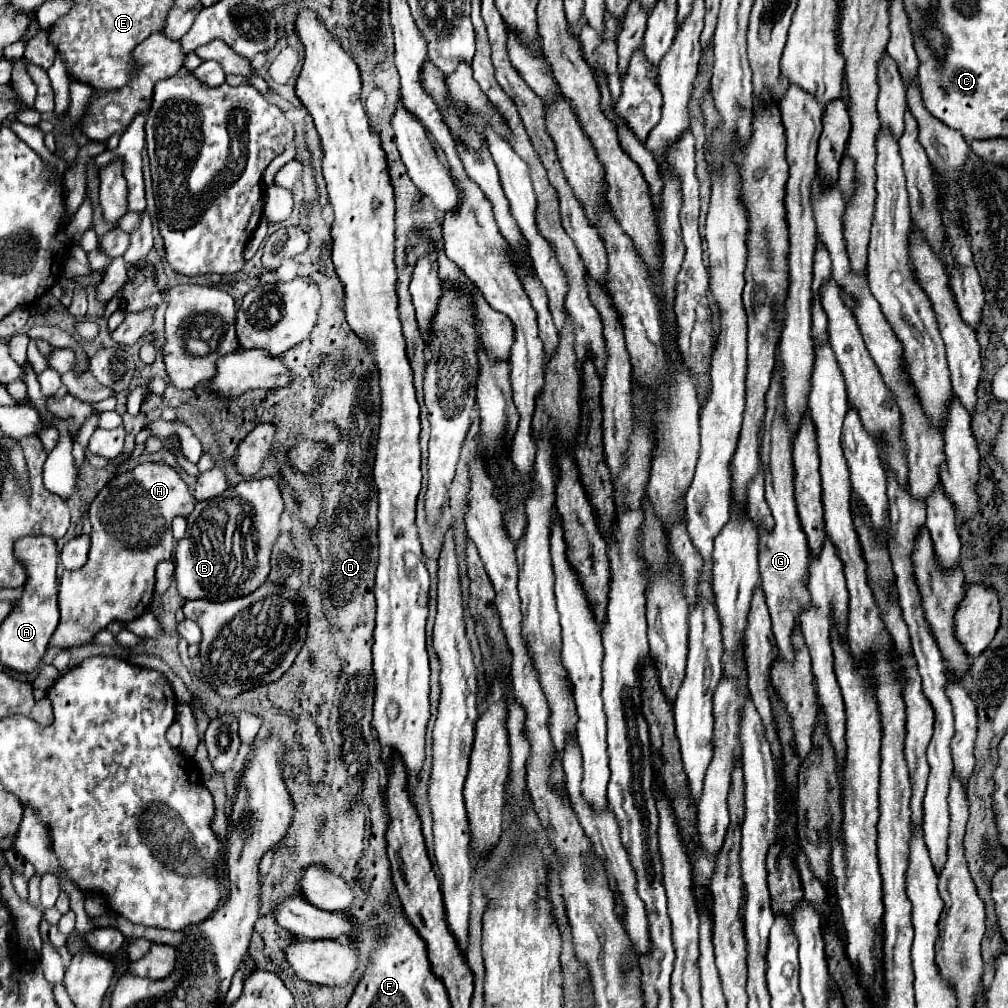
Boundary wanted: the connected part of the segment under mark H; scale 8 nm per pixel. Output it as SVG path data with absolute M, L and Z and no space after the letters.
M146 462L138 464L134 470L120 474L110 480L94 498L90 506L90 524L92 524L92 546L88 562L80 572L62 572L60 578L60 624L50 640L50 646L72 648L86 644L92 636L104 630L110 622L130 622L144 614L154 596L154 572L156 564L170 560L174 552L172 538L172 520L176 516L188 516L194 510L194 496L180 478L180 474L164 462Z

